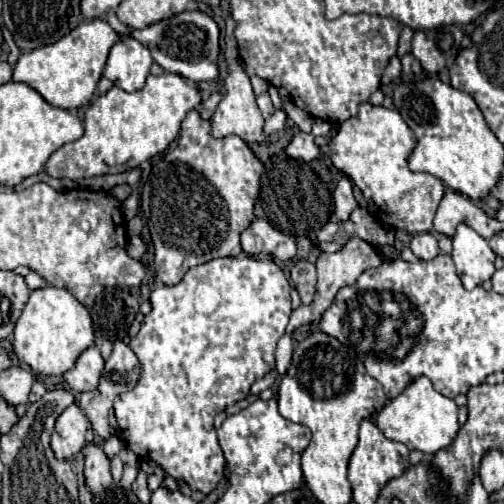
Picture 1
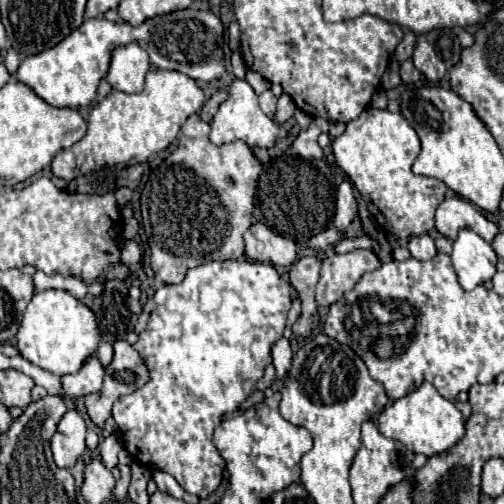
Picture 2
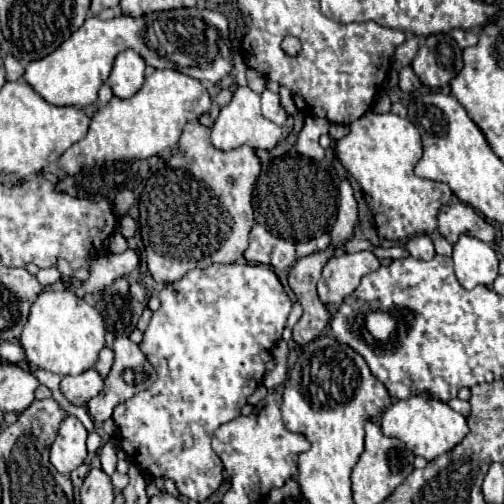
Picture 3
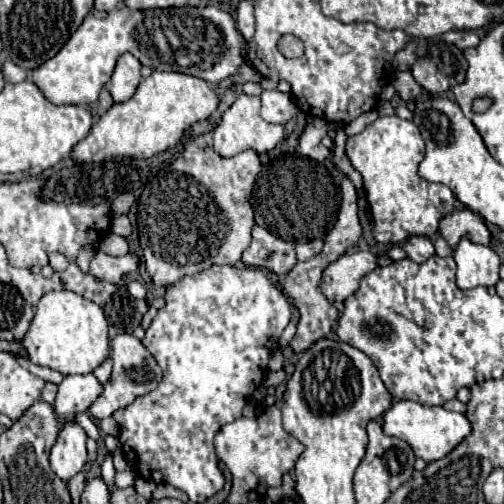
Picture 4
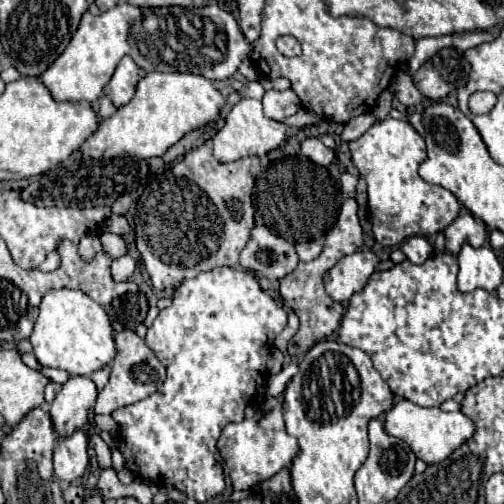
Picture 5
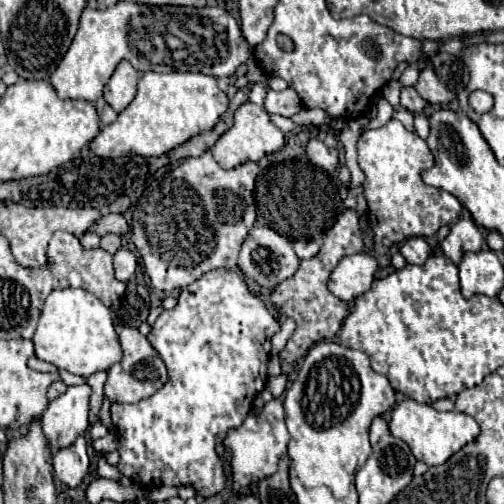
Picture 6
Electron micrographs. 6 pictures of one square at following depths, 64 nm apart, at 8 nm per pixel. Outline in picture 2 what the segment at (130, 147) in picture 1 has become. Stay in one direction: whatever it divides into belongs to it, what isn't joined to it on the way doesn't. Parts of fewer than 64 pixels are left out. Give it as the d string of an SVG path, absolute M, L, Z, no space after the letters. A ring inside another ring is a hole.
M174 70L148 72L142 92L124 94L120 90L112 90L90 110L86 136L72 148L64 148L54 156L50 164L52 174L64 180L74 180L88 172L100 170L99 164L102 167L113 166L112 170L121 170L126 162L130 165L133 162L144 162L152 154L166 150L176 140L186 118L200 112L204 102L204 92L186 74Z

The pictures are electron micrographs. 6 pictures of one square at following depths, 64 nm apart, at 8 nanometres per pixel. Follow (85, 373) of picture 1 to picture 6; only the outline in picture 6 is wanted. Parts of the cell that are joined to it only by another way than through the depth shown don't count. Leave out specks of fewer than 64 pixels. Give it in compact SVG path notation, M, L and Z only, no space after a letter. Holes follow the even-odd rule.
M88 384L68 386L64 394L48 404L42 414L42 428L52 448L70 446L76 436L84 434L88 428L92 388Z

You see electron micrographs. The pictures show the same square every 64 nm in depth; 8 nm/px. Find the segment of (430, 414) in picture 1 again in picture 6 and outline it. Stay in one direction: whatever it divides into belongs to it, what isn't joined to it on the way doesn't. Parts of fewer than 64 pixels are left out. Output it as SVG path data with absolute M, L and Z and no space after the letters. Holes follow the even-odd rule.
M410 398L394 406L388 426L392 436L404 440L410 446L414 458L426 462L428 466L444 464L452 454L456 454L462 446L466 446L480 434L480 426L472 416L462 412L438 412L432 406L418 404Z

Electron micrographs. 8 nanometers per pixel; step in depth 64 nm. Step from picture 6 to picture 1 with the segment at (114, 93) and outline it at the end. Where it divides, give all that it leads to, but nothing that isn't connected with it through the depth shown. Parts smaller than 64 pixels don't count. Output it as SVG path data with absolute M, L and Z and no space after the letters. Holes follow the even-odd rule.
M114 12L108 14L108 24L116 30L120 40L112 46L108 54L104 76L112 80L118 88L126 92L136 92L144 86L146 76L150 74L150 66L154 62L150 50L130 36L130 28L122 24Z

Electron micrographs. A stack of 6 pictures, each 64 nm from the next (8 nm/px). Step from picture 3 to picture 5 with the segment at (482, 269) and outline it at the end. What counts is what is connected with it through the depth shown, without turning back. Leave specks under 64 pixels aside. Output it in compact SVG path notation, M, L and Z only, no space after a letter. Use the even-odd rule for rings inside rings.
M464 244L458 252L458 290L470 292L474 288L484 288L488 292L502 284L502 264L490 246L472 248Z

